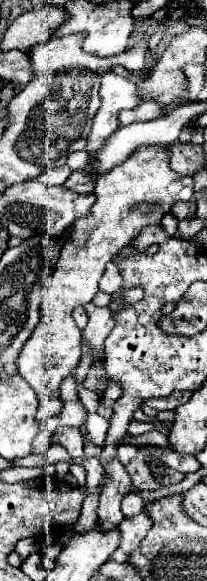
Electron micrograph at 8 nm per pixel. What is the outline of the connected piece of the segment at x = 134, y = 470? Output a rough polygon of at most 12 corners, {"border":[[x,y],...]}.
{"border":[[149,448],[127,464],[133,486],[137,490],[159,488],[151,476],[147,458]]}

